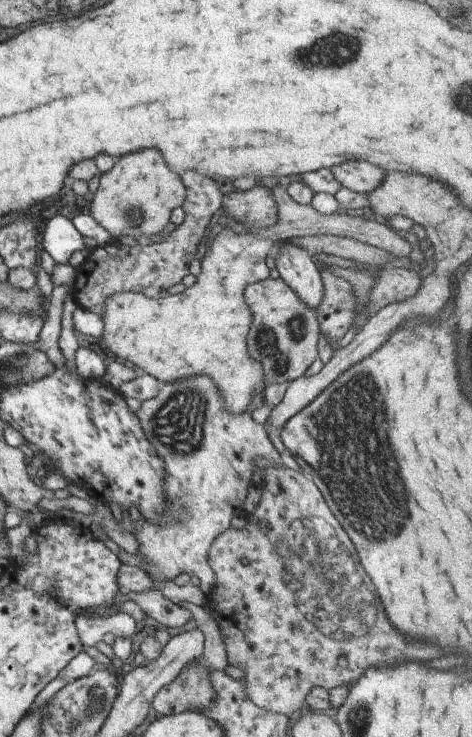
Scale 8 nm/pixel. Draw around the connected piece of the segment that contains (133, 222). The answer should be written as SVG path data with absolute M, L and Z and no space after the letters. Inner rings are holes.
M155 149L137 151L137 154L129 154L116 159L116 163L111 167L108 173L99 174L99 183L97 190L92 194L89 203L89 215L92 219L114 238L119 236L149 236L157 239L157 234L167 226L169 214L173 208L181 206L185 200L185 187L181 179L173 174L168 166L165 166L161 154Z

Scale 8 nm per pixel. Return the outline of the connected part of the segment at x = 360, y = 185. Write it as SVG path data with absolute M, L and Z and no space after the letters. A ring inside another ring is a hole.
M343 162L330 169L341 187L366 195L378 187L386 175L381 168L371 166L369 162Z

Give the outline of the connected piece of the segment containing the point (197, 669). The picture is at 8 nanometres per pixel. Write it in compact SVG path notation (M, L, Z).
M190 661L179 671L179 674L176 674L176 677L169 684L162 686L153 695L153 698L150 698L151 708L157 714L163 714L163 716L184 713L185 711L210 709L216 700L216 692L210 683L210 670L213 669L198 665L196 661Z

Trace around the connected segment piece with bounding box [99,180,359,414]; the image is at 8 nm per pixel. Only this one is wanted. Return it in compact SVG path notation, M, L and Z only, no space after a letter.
M283 180L283 190L279 190L277 194L273 192L277 200L278 219L277 222L260 231L232 232L224 229L220 231L207 250L201 260L201 271L195 276L196 280L191 287L186 287L180 293L169 295L165 298L148 297L137 291L126 293L115 293L104 298L102 304L103 310L100 318L103 322L102 336L99 340L103 341L103 345L109 348L116 358L121 358L125 362L135 364L139 370L143 370L147 375L152 376L159 382L169 382L169 380L177 380L177 378L185 378L185 376L193 376L193 374L207 374L213 378L213 382L217 382L217 388L225 400L225 406L233 412L239 414L244 411L251 400L252 394L259 389L260 396L263 390L262 368L257 361L249 358L248 346L245 346L245 338L247 336L251 313L245 304L243 298L243 289L247 285L254 282L267 279L269 269L265 265L264 258L266 255L273 254L275 244L281 243L285 239L295 236L305 235L331 235L347 236L349 246L353 250L359 250L359 230L355 234L355 230L351 234L345 234L341 220L345 220L345 214L337 214L336 212L324 215L315 211L311 205L301 205L293 201L287 192L286 181Z

